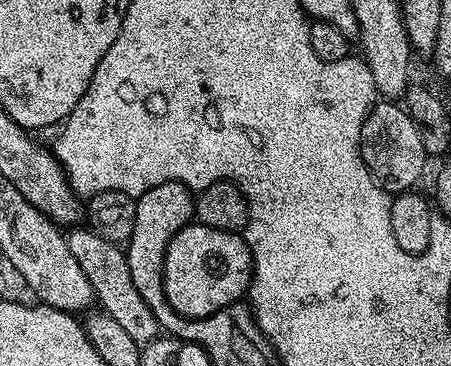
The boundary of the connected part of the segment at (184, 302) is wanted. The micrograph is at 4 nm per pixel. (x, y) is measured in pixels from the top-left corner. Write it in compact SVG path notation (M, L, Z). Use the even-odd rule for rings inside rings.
M188 224L175 233L169 240L165 260L163 261L163 291L169 304L181 316L186 318L204 318L213 316L226 306L234 306L239 298L251 288L251 249L247 247L246 237L229 230L209 228L202 224Z

